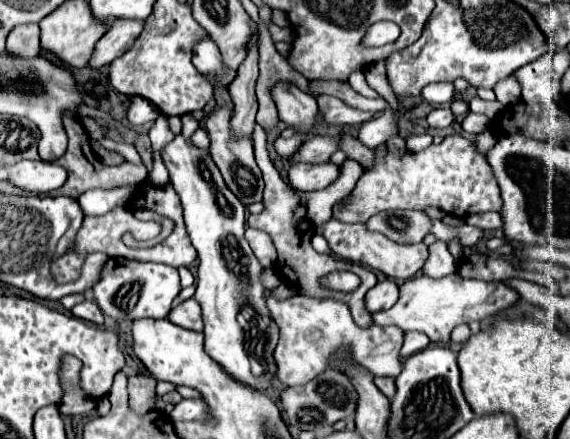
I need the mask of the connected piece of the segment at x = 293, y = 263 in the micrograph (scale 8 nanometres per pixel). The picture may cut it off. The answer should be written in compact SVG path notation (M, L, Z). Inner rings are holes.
M261 127L255 129L253 141L255 141L255 159L257 159L257 165L259 165L259 169L261 169L263 181L265 181L265 197L263 197L265 209L263 209L259 215L249 215L247 223L249 223L249 227L253 227L253 229L263 229L265 233L271 235L271 239L273 239L273 243L275 243L275 249L277 249L277 255L279 255L279 257L277 257L277 263L275 263L275 271L281 275L281 279L285 277L287 281L295 283L295 285L299 287L301 295L320 299L332 298L335 299L335 301L341 301L341 303L349 305L349 311L351 311L351 315L353 315L353 321L355 321L359 327L363 327L363 329L371 327L371 325L373 325L373 319L371 319L369 311L365 311L363 297L365 297L365 293L377 283L375 275L373 275L371 271L367 271L367 267L363 267L363 265L359 265L359 263L347 263L347 261L337 259L337 257L333 257L333 255L321 255L321 253L317 253L317 251L311 247L311 239L313 239L313 235L315 235L315 227L313 227L313 223L307 221L307 219L295 217L295 209L299 207L299 197L289 189L287 183L281 181L277 169L273 167L273 163L271 163L271 159L269 159L269 153L267 153L267 149L265 149L265 131L263 131ZM331 271L351 271L351 273L359 275L359 277L361 277L361 287L359 287L357 291L353 291L353 293L335 293L335 291L323 289L323 287L319 285L319 279L321 279L323 275L331 273Z

